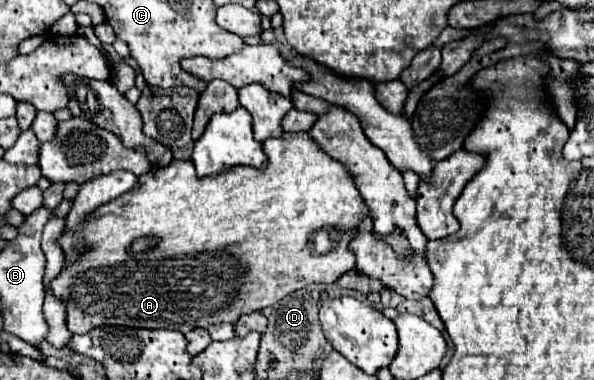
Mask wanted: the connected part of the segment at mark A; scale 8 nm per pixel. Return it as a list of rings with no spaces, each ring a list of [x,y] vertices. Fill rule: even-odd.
[[[63,75],[61,77],[63,85],[69,91],[69,111],[75,117],[87,119],[95,125],[101,125],[103,129],[113,131],[123,145],[127,147],[137,147],[143,145],[147,149],[147,157],[151,161],[153,167],[161,167],[157,171],[151,171],[143,177],[139,177],[139,185],[137,189],[125,193],[123,197],[119,197],[117,201],[111,201],[107,205],[101,205],[95,215],[91,217],[91,221],[87,221],[85,229],[83,229],[83,241],[85,241],[85,253],[81,257],[79,263],[71,265],[71,267],[63,267],[63,271],[59,273],[57,279],[51,281],[51,289],[53,293],[67,305],[67,327],[73,335],[77,333],[87,333],[89,329],[97,327],[97,325],[127,325],[127,327],[145,327],[145,329],[175,329],[181,333],[189,333],[195,327],[209,327],[215,323],[235,323],[243,313],[253,313],[253,311],[261,311],[273,303],[277,303],[279,299],[283,299],[285,295],[303,289],[309,283],[335,283],[341,275],[345,275],[347,271],[355,269],[355,253],[351,253],[349,243],[351,239],[359,233],[359,225],[365,217],[371,217],[367,203],[363,201],[357,185],[355,185],[355,177],[347,171],[345,165],[341,165],[339,161],[335,161],[333,157],[329,157],[323,149],[319,149],[319,145],[313,141],[313,137],[309,137],[309,133],[297,133],[297,135],[287,135],[283,133],[281,137],[269,137],[267,141],[263,141],[263,151],[267,155],[267,167],[265,169],[255,169],[255,167],[231,167],[227,171],[215,173],[215,175],[207,175],[207,177],[197,177],[193,161],[177,161],[171,155],[169,147],[163,147],[157,141],[151,141],[143,131],[141,131],[141,115],[137,111],[137,107],[133,103],[127,101],[127,97],[123,93],[119,93],[119,89],[115,89],[115,85],[111,81],[95,81],[95,79],[85,79],[85,77],[75,77],[75,75]]]

